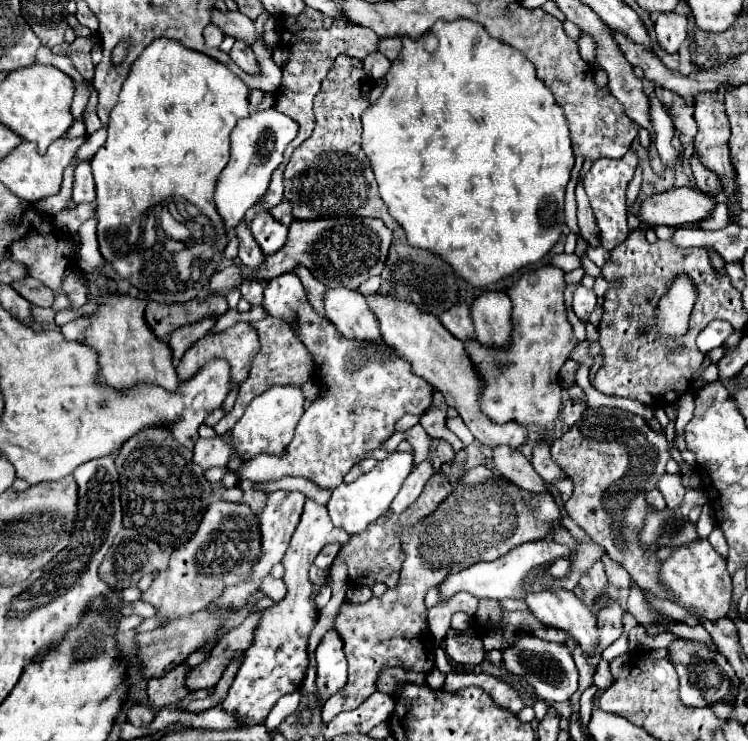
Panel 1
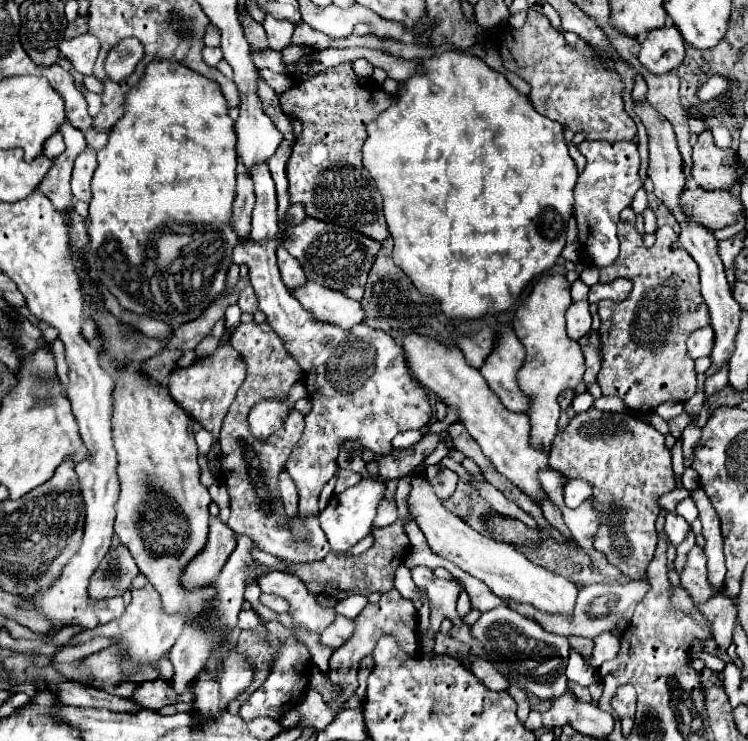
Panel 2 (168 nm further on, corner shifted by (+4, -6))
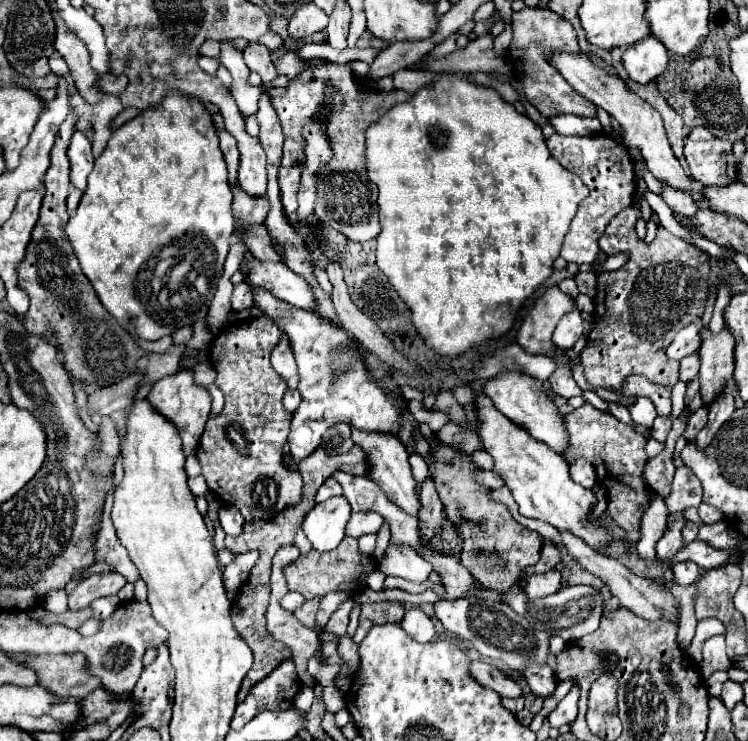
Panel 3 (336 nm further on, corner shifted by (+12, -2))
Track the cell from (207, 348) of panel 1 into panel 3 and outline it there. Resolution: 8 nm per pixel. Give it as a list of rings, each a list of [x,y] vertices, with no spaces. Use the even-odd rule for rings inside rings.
[[[180,369],[176,373],[156,381],[150,395],[148,395],[148,401],[152,403],[152,407],[156,411],[160,411],[166,419],[170,419],[178,427],[182,443],[184,443],[184,453],[186,455],[194,453],[198,439],[204,431],[204,425],[208,421],[210,405],[212,405],[212,395],[208,393],[208,389],[194,383],[194,371],[192,369]]]

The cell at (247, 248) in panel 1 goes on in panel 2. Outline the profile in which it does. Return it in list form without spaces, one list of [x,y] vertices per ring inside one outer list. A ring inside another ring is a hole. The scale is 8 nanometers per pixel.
[[[238,163],[238,197],[234,201],[234,217],[232,225],[234,231],[238,233],[240,239],[248,237],[248,223],[252,219],[252,209],[254,209],[254,189],[252,189],[252,179],[244,167],[244,163]]]

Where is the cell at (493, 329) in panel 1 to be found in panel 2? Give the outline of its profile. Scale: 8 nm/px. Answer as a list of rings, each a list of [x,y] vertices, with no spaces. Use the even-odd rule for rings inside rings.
[[[504,327],[498,333],[496,349],[480,369],[488,387],[500,397],[504,407],[514,413],[528,413],[530,407],[528,395],[524,395],[516,381],[516,373],[522,369],[524,357],[526,351],[522,343],[518,343],[518,337],[514,335],[512,327]]]

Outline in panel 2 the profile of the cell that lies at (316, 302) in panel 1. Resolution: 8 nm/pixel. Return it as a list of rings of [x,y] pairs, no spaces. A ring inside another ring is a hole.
[[[282,245],[276,249],[276,255],[278,255],[278,269],[286,287],[298,287],[300,283],[306,281],[298,259],[294,259]]]

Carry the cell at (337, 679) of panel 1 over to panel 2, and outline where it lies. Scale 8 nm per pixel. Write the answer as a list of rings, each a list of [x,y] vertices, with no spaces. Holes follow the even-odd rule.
[[[338,615],[336,621],[322,631],[322,643],[324,645],[330,645],[330,647],[340,647],[346,639],[352,637],[354,631],[356,631],[354,619],[348,619],[344,615]]]

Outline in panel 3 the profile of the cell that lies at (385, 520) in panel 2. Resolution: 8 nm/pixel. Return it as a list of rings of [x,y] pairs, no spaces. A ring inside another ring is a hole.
[[[374,511],[354,513],[350,517],[350,521],[348,521],[346,535],[350,535],[350,537],[362,537],[366,533],[376,533],[382,523],[384,523],[384,517],[382,515],[376,515]]]

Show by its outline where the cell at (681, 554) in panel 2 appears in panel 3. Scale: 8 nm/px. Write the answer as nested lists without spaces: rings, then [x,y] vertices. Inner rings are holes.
[[[714,635],[714,637],[706,639],[704,647],[702,647],[702,653],[704,653],[704,661],[700,663],[702,679],[708,679],[718,669],[728,671],[732,667],[730,657],[726,655],[726,647],[724,647],[724,637],[722,635]]]

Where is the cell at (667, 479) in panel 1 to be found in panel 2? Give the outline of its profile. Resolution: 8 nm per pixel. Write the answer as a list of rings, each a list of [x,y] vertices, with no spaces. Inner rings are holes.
[[[668,513],[668,515],[666,515],[664,533],[666,533],[668,541],[670,541],[674,547],[678,547],[678,545],[686,539],[688,531],[690,531],[690,525],[684,521],[684,517],[680,517],[678,513]]]

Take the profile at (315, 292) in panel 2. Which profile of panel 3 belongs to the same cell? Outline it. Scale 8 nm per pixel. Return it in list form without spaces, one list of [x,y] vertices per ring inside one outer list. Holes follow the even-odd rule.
[[[254,259],[250,263],[248,277],[250,285],[266,287],[274,297],[300,307],[300,309],[316,309],[316,295],[312,285],[302,277],[288,269],[284,263],[260,263]]]

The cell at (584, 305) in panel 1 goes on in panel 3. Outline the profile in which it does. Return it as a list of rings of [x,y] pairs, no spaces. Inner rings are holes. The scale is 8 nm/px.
[[[578,309],[568,311],[568,313],[560,319],[560,323],[558,323],[558,327],[556,327],[554,335],[552,335],[552,341],[554,341],[560,349],[564,349],[564,351],[572,349],[574,343],[578,341],[578,337],[582,335],[582,329],[584,329],[582,323],[584,323],[584,321],[582,321]]]

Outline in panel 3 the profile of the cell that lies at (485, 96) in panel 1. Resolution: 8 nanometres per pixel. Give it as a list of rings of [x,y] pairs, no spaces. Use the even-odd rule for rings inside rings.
[[[436,73],[436,79],[430,85],[418,89],[408,101],[394,105],[388,111],[388,115],[372,123],[366,131],[364,163],[370,181],[380,191],[378,213],[380,213],[382,231],[378,235],[376,265],[390,279],[390,283],[394,285],[396,293],[404,299],[404,303],[412,309],[412,323],[416,331],[424,337],[426,345],[448,357],[456,357],[464,353],[468,347],[480,345],[486,339],[500,337],[512,327],[516,313],[526,301],[526,297],[530,297],[552,275],[552,263],[560,255],[560,245],[572,217],[576,215],[576,207],[588,195],[588,187],[584,187],[578,175],[566,171],[566,167],[562,167],[552,157],[552,153],[546,147],[546,139],[542,135],[540,125],[536,125],[528,115],[518,113],[514,105],[506,103],[496,89],[474,83],[470,75]]]

